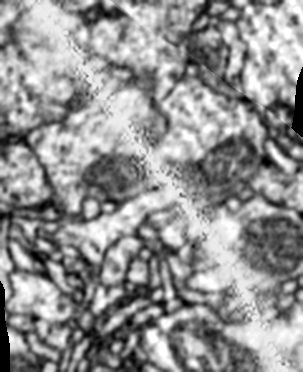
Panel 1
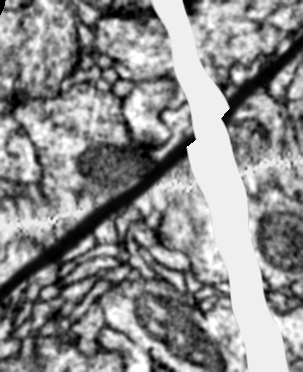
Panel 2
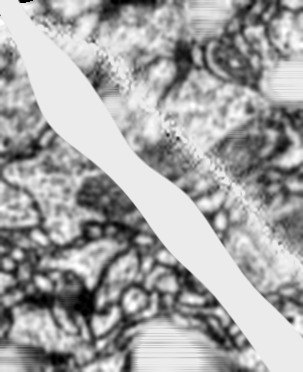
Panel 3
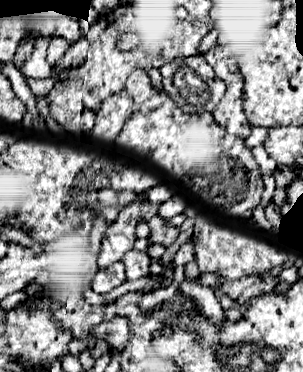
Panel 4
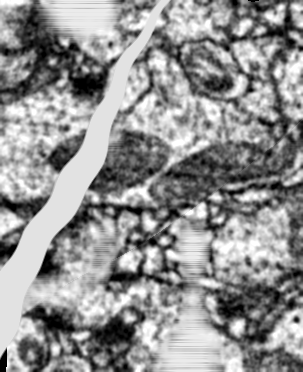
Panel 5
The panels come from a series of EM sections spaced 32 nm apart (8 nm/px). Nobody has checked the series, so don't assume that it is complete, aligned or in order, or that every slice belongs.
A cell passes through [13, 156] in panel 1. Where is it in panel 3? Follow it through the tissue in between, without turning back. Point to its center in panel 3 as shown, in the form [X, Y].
[8, 207]

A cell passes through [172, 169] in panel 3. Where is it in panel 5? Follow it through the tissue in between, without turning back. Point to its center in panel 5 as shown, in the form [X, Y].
[181, 148]

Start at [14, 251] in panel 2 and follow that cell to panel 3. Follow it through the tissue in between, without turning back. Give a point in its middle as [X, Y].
[34, 327]

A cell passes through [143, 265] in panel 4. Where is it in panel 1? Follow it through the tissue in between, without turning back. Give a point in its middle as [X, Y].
[139, 272]

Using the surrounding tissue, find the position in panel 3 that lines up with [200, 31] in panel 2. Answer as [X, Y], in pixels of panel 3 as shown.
[164, 20]

